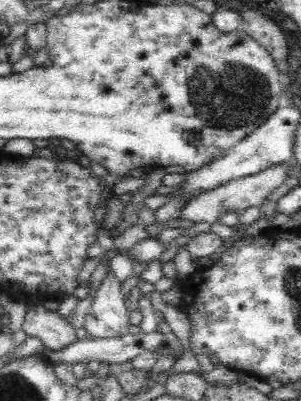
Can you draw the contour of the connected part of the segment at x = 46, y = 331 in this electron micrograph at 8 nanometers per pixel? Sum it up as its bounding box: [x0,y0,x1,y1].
[22,305,77,351]

